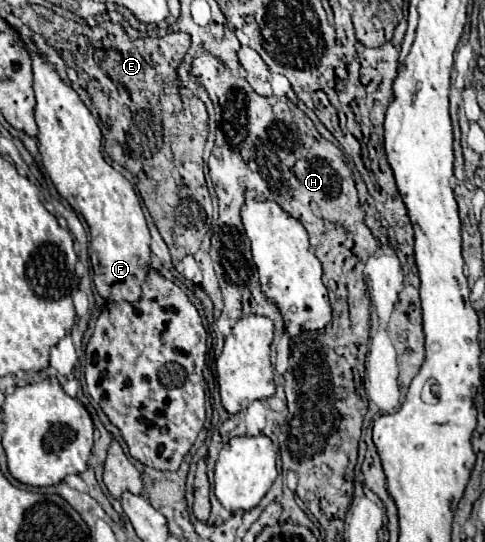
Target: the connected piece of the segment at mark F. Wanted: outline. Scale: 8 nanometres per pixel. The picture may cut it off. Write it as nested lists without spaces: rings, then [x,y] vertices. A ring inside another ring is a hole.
[[[25,42],[25,48],[31,52],[33,58],[33,74],[35,74],[35,96],[37,96],[37,108],[35,108],[35,120],[39,126],[39,152],[41,162],[49,178],[53,180],[57,192],[73,206],[75,212],[83,214],[83,218],[89,224],[89,258],[93,264],[93,282],[97,292],[109,300],[109,302],[137,302],[141,298],[141,284],[147,280],[147,274],[151,272],[151,234],[145,224],[145,216],[139,204],[139,198],[131,186],[129,180],[125,180],[117,170],[113,170],[111,164],[103,160],[101,154],[101,130],[91,116],[89,108],[81,102],[79,94],[65,86],[65,82],[59,78],[55,68],[45,60],[43,54],[37,52],[35,44]]]

